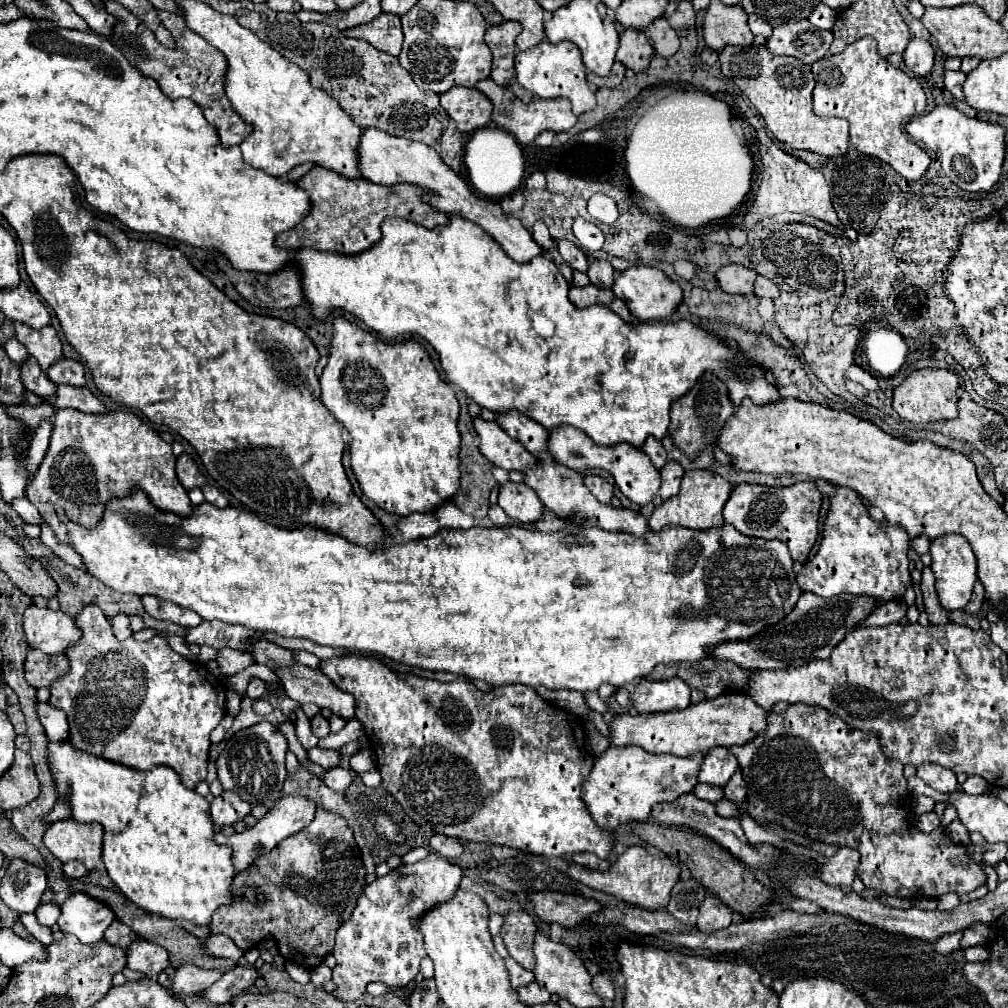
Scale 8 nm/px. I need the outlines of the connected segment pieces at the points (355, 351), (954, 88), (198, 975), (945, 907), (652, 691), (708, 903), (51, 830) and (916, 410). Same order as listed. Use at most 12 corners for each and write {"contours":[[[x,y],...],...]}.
{"contours":[[[332,326],[322,402],[380,508],[460,488],[458,400],[418,342]],[[944,70],[946,88],[954,98],[964,100],[962,84],[966,74]],[[180,966],[174,992],[198,996],[222,976],[220,970]],[[956,894],[938,898],[938,910],[948,912],[960,904]],[[678,676],[640,680],[632,706],[640,714],[684,710],[690,688]],[[716,898],[700,904],[696,926],[712,934],[728,928],[732,910]],[[48,824],[42,842],[62,864],[100,862],[100,824]],[[922,368],[894,388],[902,420],[926,424],[958,416],[958,378]]]}

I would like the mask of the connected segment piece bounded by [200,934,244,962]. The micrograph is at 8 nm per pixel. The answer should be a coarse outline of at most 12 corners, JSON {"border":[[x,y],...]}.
{"border":[[208,934],[204,948],[218,958],[238,962],[244,954],[228,936]]}

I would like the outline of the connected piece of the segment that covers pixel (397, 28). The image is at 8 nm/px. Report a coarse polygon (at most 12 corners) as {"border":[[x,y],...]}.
{"border":[[380,14],[344,36],[400,56],[402,26],[394,14]]}

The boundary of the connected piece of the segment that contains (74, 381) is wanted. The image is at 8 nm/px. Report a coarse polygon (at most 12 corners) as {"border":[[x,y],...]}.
{"border":[[72,358],[54,362],[46,374],[54,384],[84,386],[84,366]]}

